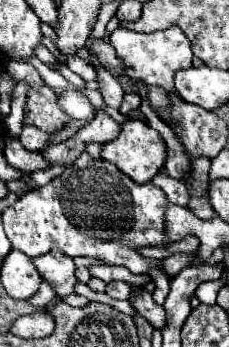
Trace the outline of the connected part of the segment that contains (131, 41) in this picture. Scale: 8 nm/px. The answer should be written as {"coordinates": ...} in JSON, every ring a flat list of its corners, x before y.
{"coordinates":[[171,26,169,30,159,30,159,32,153,32,153,34,133,32,133,30,127,30,127,28,117,28,109,36,109,42,115,48,117,56,125,62,127,74,131,78,141,80,149,86,163,86,169,92,173,92,175,72,181,70,181,68,189,68,191,58,193,58,191,42,183,34,183,30,177,28,177,26]]}

